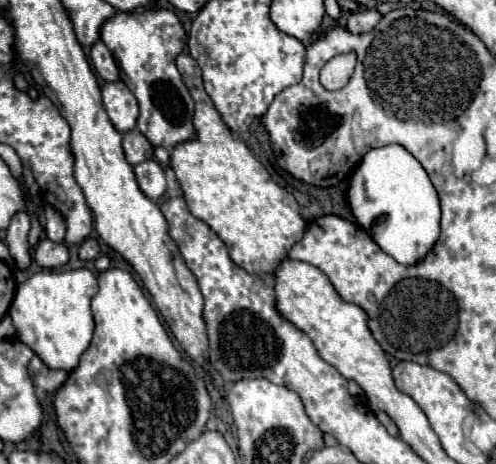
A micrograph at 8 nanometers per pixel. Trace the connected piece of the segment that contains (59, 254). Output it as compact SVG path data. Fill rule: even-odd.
M41 239L37 249L35 249L35 263L45 269L55 269L61 267L69 261L69 251L63 243L53 243L49 239Z

